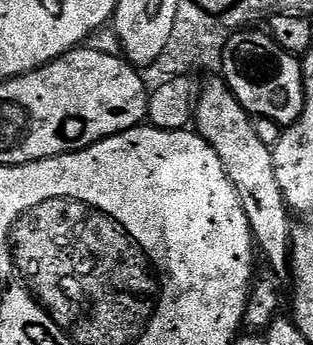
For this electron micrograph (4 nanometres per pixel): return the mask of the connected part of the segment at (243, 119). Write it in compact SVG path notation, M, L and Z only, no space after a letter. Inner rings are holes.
M223 79L203 87L195 108L195 125L201 135L222 157L226 173L236 186L238 197L246 207L254 243L266 255L269 271L274 274L289 273L292 268L290 248L294 245L295 225L290 224L292 209L286 204L284 190L276 178L276 166L271 145L265 144L255 130L253 117L240 106L234 93ZM198 124L198 125L197 125Z

